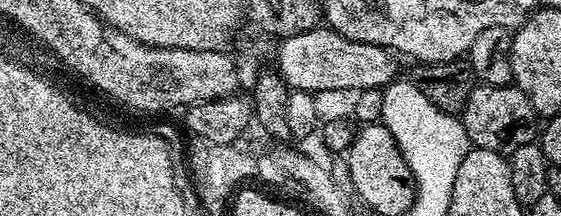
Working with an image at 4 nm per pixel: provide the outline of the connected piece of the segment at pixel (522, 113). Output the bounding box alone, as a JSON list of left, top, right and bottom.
[462,83,542,154]

